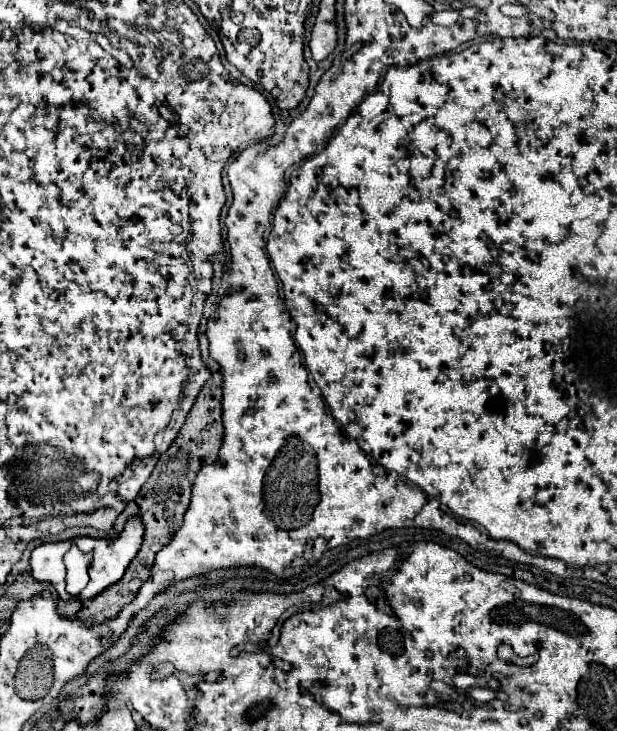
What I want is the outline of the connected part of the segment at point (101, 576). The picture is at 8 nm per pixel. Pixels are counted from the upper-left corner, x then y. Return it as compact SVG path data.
M130 516L126 520L126 526L122 528L122 532L116 538L90 538L90 536L78 536L76 544L84 550L90 552L94 556L94 578L90 580L90 584L84 588L84 598L94 598L96 594L100 594L106 586L112 586L114 582L118 582L122 578L122 574L126 572L128 564L132 562L132 558L138 554L140 546L142 546L142 534L144 534L144 526L140 518Z

